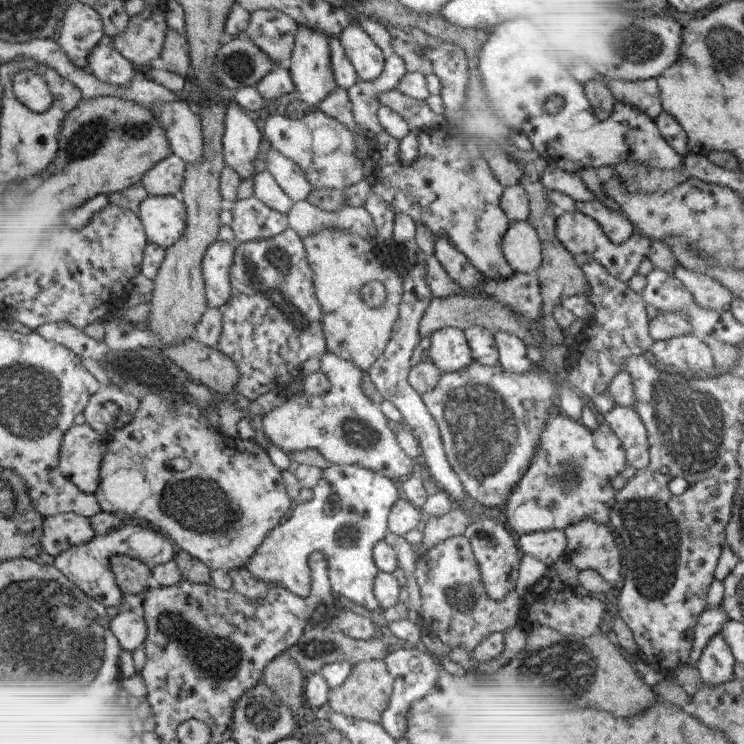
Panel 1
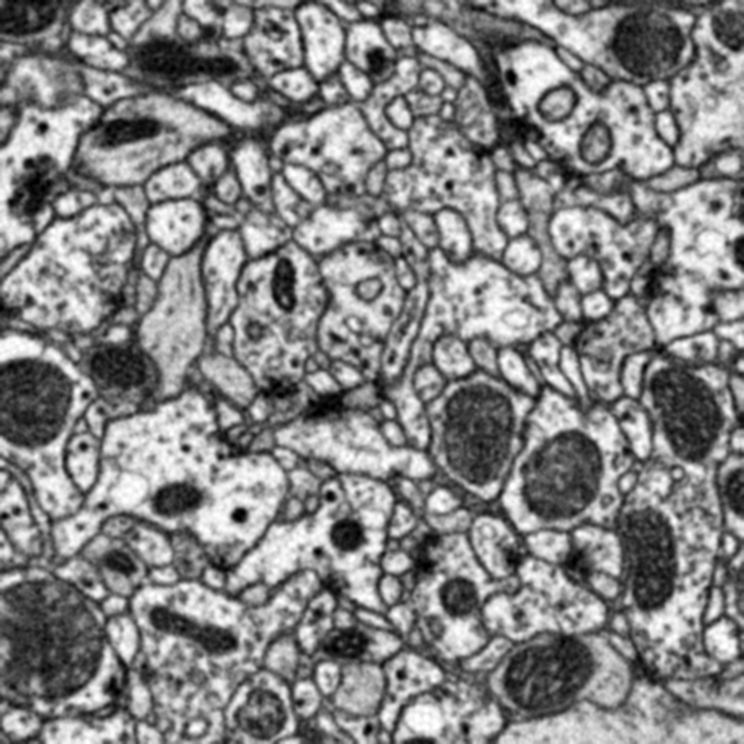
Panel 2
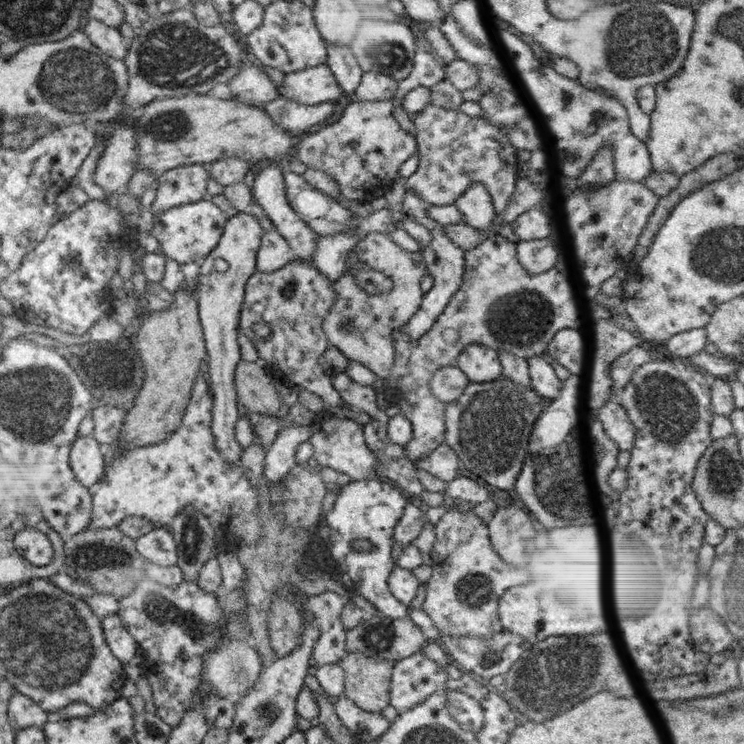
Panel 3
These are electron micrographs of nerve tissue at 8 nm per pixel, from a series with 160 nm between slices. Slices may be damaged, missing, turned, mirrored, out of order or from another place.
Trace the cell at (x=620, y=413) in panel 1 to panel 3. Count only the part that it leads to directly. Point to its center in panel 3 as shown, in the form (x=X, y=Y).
(x=614, y=417)

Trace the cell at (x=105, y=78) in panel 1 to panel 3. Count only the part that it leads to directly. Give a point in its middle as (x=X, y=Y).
(x=111, y=40)

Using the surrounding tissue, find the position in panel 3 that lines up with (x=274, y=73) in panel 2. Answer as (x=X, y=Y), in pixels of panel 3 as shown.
(x=286, y=70)

